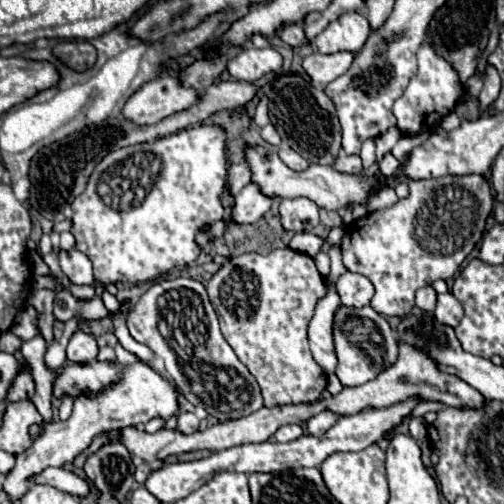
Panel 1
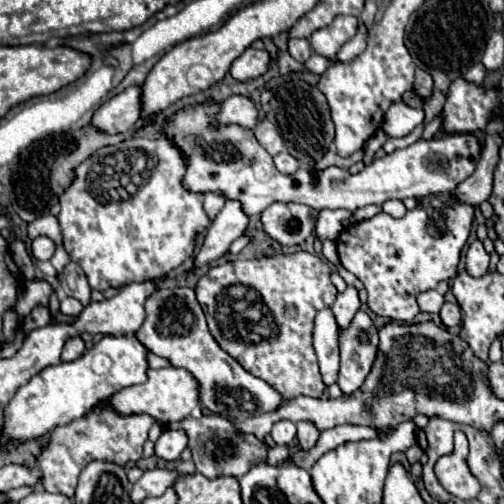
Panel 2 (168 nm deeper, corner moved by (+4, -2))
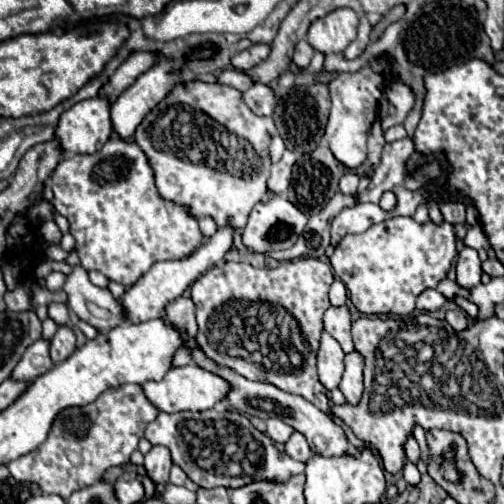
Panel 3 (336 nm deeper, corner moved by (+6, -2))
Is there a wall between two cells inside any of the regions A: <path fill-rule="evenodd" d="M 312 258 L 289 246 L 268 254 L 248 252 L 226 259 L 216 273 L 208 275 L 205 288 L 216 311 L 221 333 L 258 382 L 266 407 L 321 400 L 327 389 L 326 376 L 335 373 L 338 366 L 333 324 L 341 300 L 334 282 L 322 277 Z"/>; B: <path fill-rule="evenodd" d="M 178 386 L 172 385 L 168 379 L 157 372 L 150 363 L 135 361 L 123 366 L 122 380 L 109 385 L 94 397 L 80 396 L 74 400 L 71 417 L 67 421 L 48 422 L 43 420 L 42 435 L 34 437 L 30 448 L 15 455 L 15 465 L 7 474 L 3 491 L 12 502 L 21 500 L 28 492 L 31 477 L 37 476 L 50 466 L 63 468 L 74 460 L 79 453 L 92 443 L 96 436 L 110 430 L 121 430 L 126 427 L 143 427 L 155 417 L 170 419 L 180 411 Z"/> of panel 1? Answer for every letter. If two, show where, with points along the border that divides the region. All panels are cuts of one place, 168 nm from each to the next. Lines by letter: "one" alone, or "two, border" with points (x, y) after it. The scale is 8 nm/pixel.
A: two, border (327, 279), (325, 294), (315, 304), (306, 330), (313, 359), (327, 374)
B: one

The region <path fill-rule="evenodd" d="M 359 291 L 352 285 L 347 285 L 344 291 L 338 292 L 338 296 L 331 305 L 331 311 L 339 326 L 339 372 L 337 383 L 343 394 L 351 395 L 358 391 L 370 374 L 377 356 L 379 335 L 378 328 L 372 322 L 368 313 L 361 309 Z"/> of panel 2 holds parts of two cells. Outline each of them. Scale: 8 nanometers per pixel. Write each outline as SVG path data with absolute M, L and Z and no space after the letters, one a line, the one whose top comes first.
M347 285L344 291L338 292L338 296L331 305L331 311L334 313L339 328L346 329L349 327L353 317L361 309L363 303L360 302L358 294L358 289L352 285Z
M363 309L357 311L349 327L339 328L339 372L337 383L343 394L358 391L370 374L377 356L378 328Z

